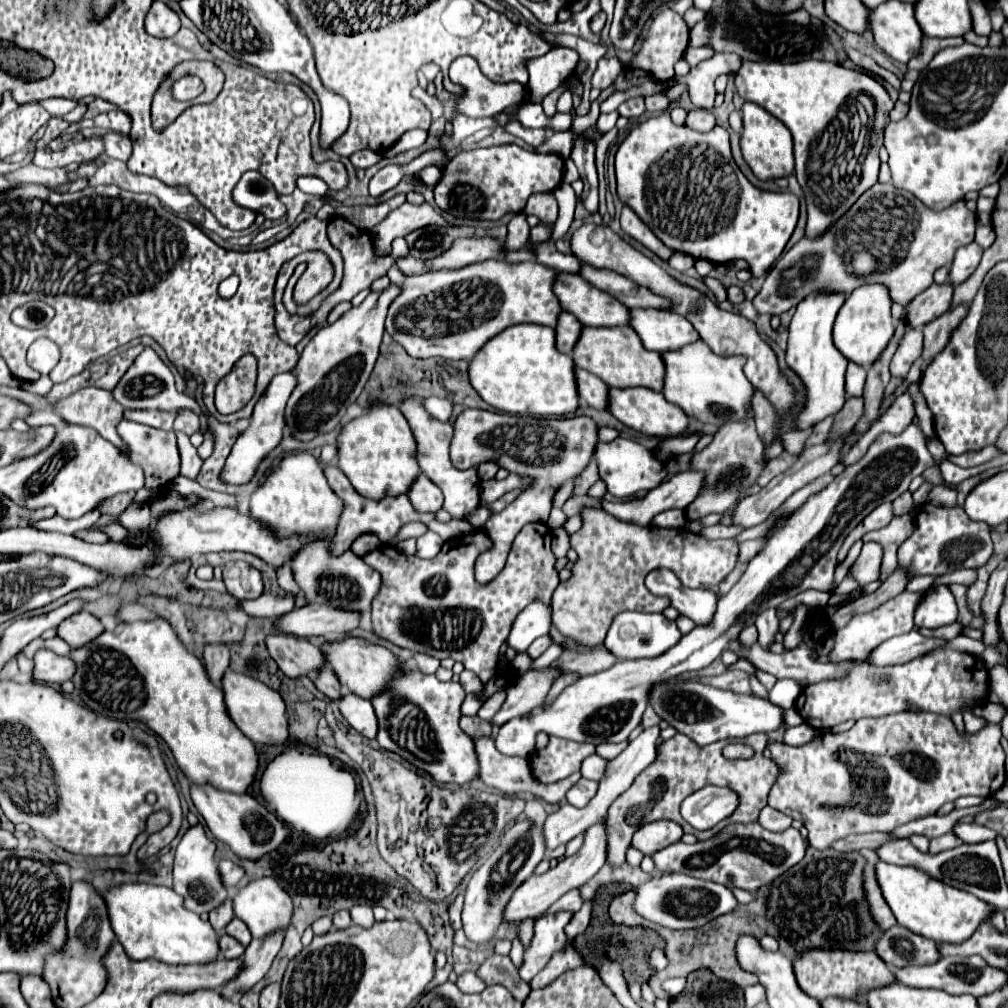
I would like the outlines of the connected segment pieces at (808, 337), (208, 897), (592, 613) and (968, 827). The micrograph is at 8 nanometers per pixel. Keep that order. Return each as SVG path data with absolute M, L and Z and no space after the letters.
M814 291L814 295L808 295L808 299L802 299L796 307L796 313L790 323L788 333L788 349L786 349L786 361L788 365L802 377L806 389L808 389L808 401L806 409L796 417L796 427L806 429L810 425L816 425L828 415L834 415L842 409L846 401L844 393L844 373L848 359L840 355L832 341L832 325L836 319L838 309L842 307L846 295L840 291Z
M200 823L192 825L178 843L176 857L174 857L174 891L184 897L186 909L202 915L218 907L228 895L220 881L218 867L214 863L214 849L216 845L206 837L206 831Z
M600 505L582 507L580 515L582 515L582 527L580 527L580 531L570 535L570 545L578 553L578 561L572 567L574 575L568 581L562 581L552 595L552 611L554 611L552 623L554 623L554 627L566 639L572 639L580 647L590 647L590 645L602 643L614 615L618 615L622 611L646 611L646 613L650 613L650 611L662 611L670 605L668 597L652 595L646 589L644 577L652 569L666 567L678 575L678 579L682 581L684 587L708 589L708 587L714 587L720 581L724 581L726 575L736 565L738 543L734 543L732 539L710 541L710 539L698 537L696 533L692 533L688 529L660 529L654 525L640 527L640 525L624 523L624 521L616 519L614 515L610 515L608 511L604 511L604 507L600 507Z
M962 823L954 827L954 833L964 841L964 843L982 843L988 839L996 839L996 833L992 829L974 825L974 823Z

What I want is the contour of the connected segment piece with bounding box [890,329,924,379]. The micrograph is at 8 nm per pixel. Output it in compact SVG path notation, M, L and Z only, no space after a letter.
M910 329L902 341L900 347L890 363L890 373L892 377L900 377L904 379L904 375L910 371L912 363L920 357L920 347L924 347L924 335L922 329Z

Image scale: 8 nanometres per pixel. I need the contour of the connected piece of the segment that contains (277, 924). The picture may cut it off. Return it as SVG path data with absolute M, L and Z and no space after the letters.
M272 877L250 881L232 901L236 917L248 925L256 939L290 927L292 899Z

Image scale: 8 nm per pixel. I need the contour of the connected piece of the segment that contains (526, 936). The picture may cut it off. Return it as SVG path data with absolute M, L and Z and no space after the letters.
M522 919L516 923L516 937L520 939L520 943L524 947L528 947L528 943L532 941L532 931L534 931L534 919Z

